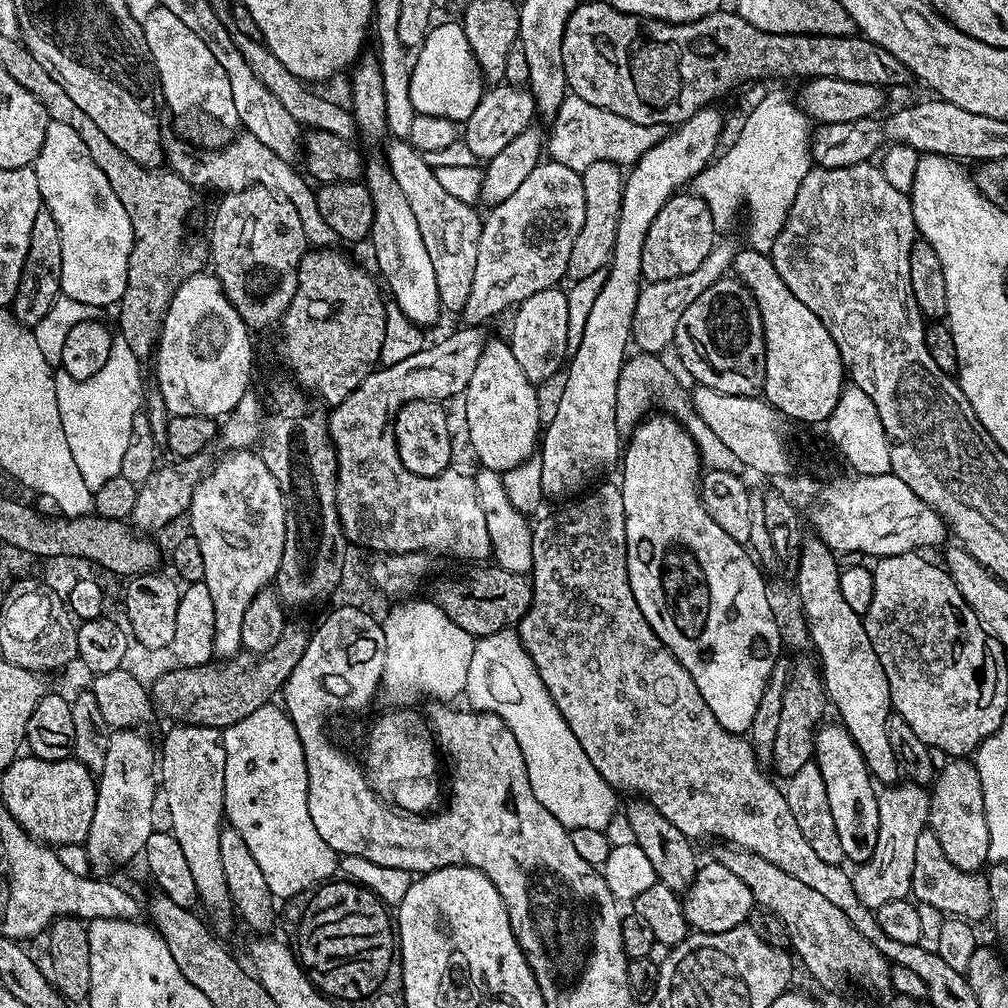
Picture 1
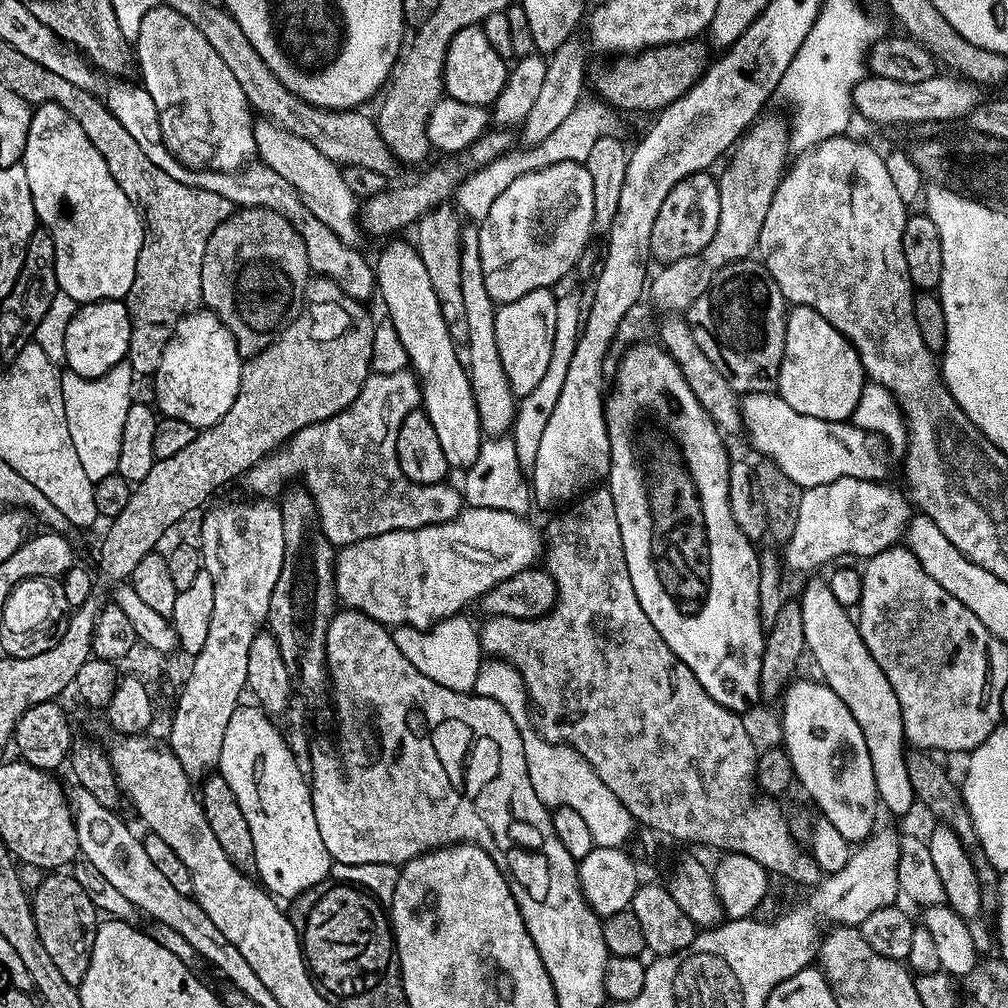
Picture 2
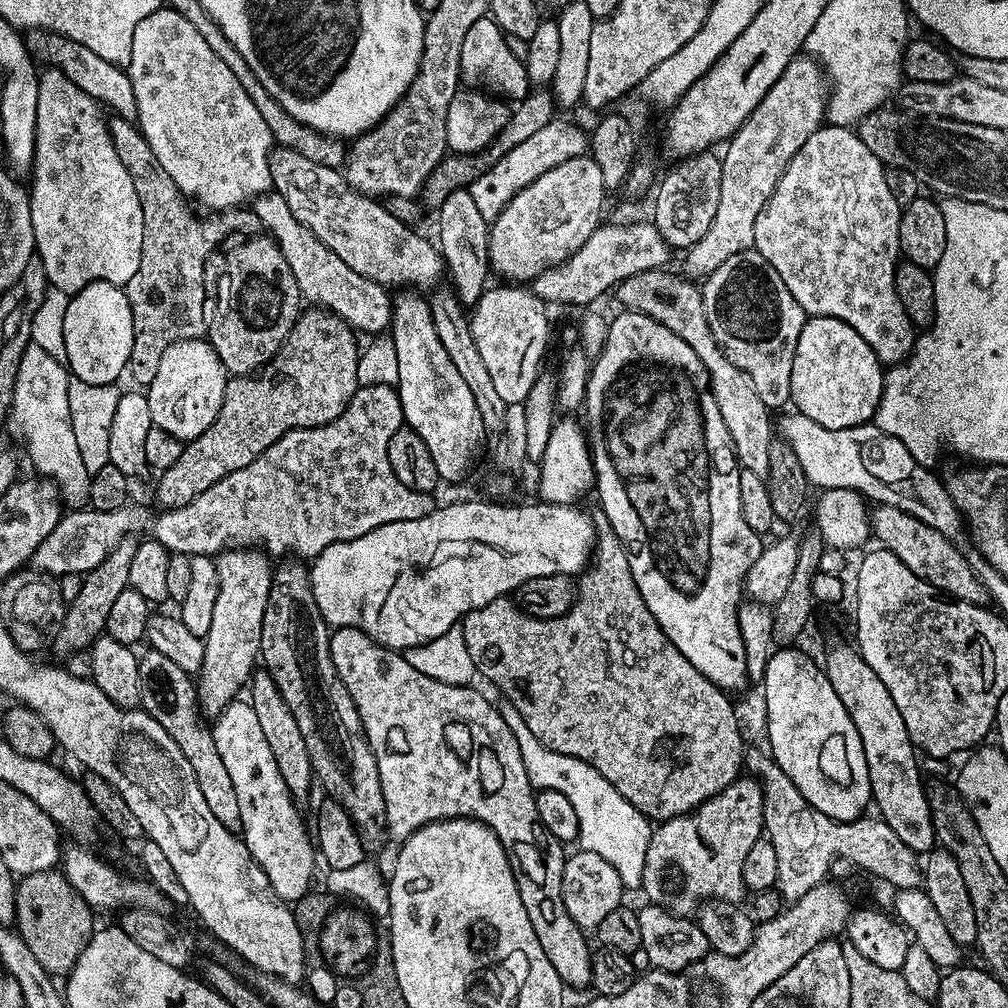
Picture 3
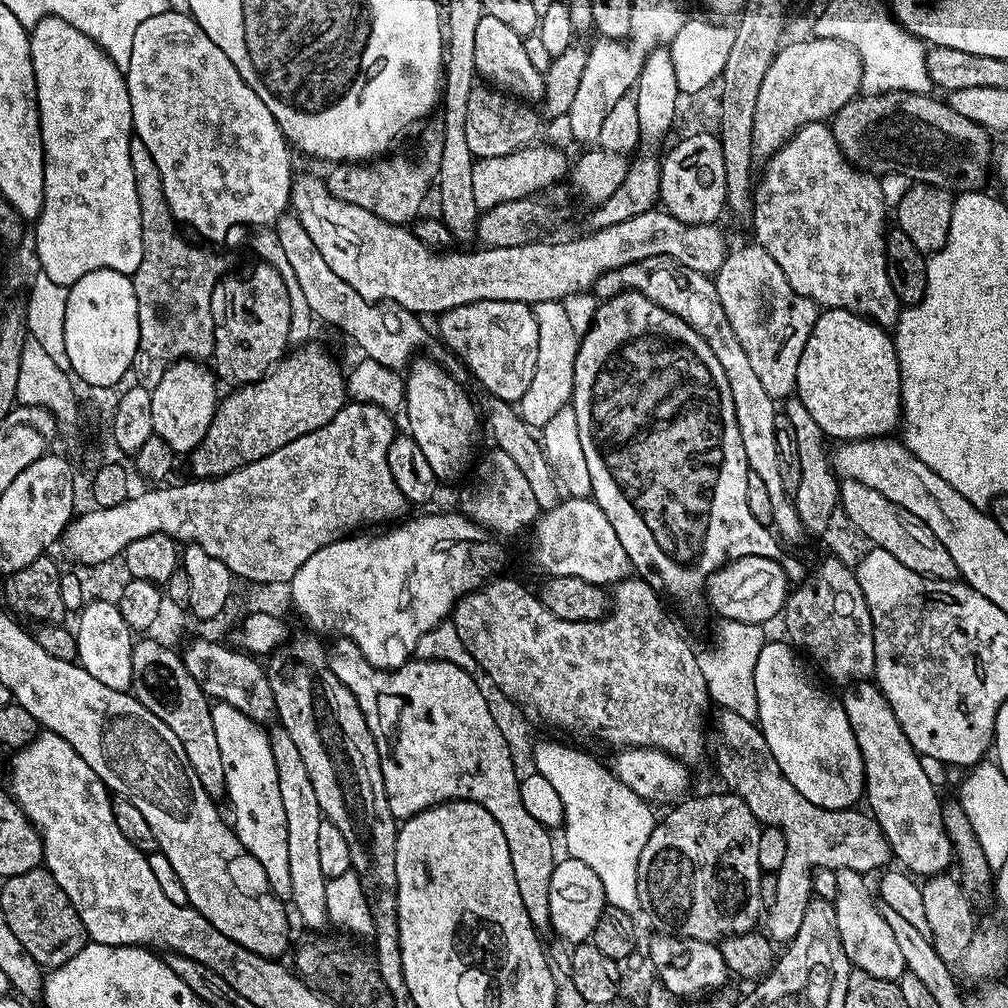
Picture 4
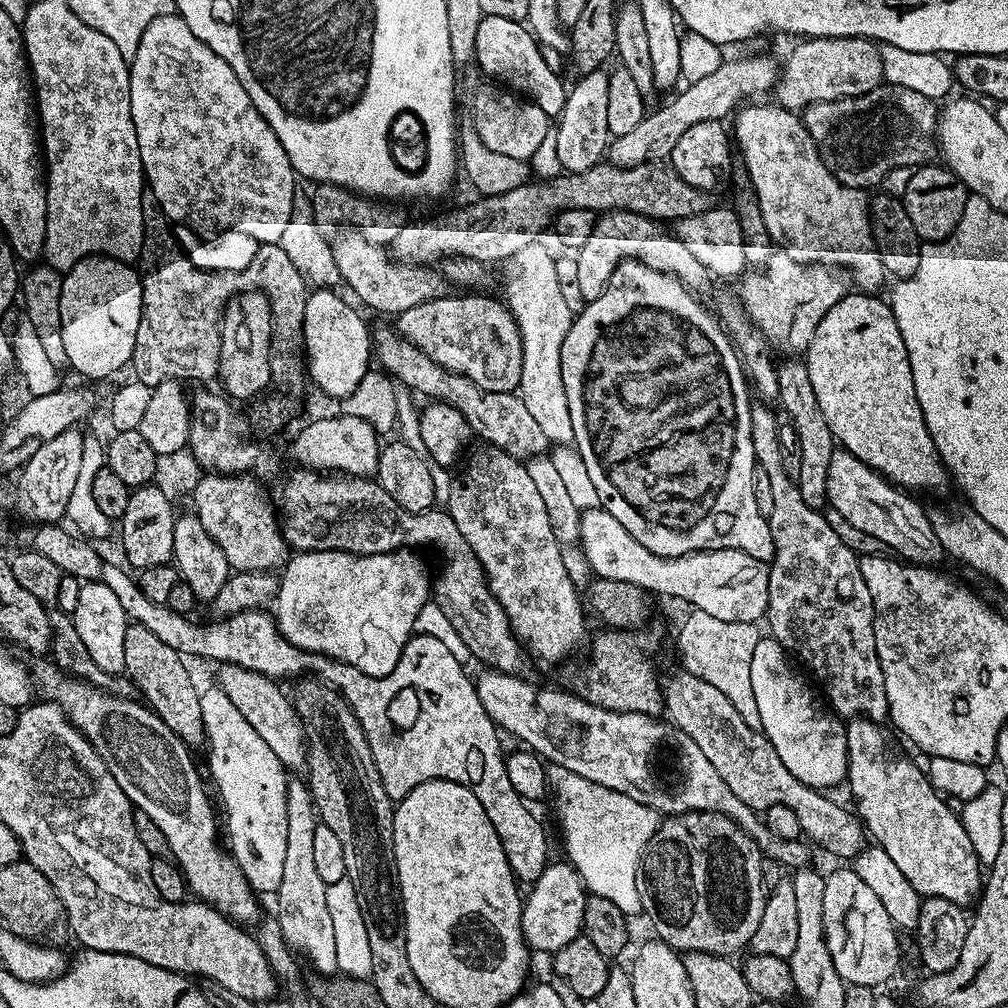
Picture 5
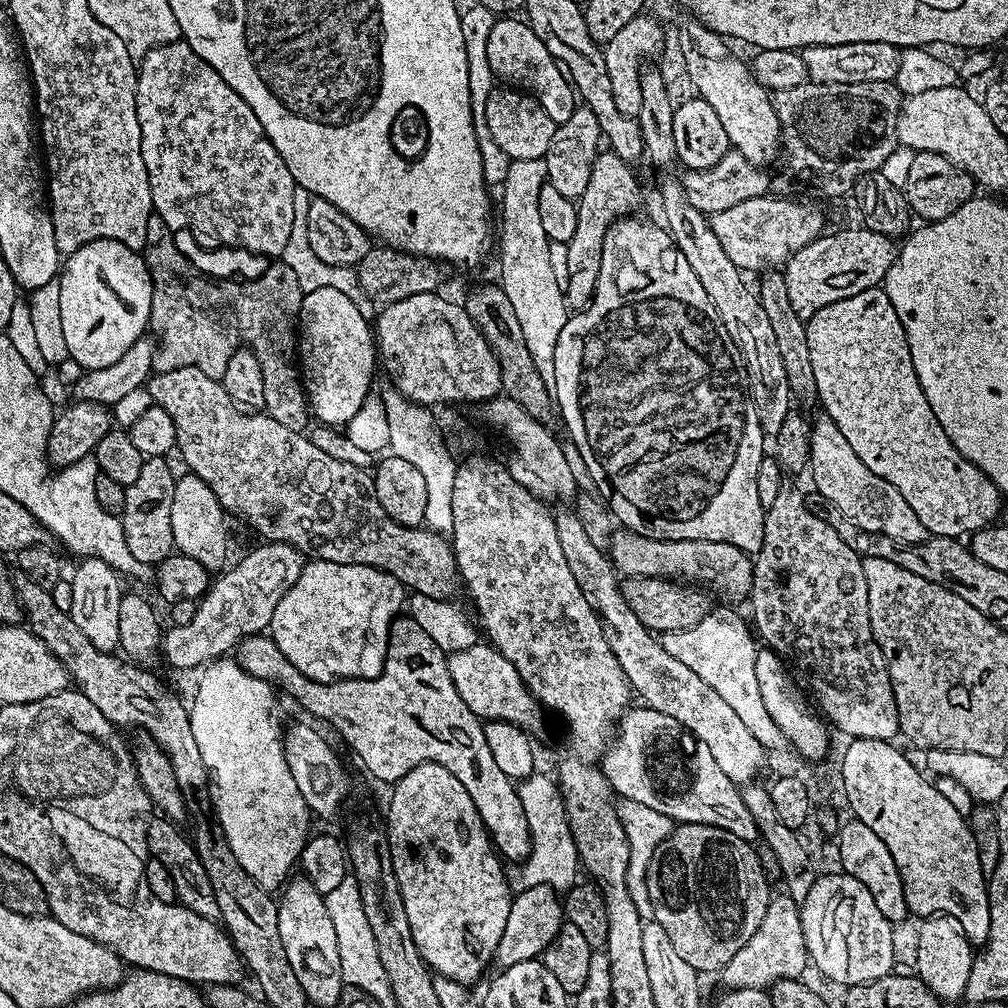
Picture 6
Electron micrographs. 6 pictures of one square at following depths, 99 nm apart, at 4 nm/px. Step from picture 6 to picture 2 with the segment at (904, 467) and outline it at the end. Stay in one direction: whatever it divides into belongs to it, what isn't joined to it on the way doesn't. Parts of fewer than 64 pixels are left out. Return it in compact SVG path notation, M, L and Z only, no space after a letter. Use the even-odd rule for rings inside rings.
M801 304L789 307L788 321L786 322L786 346L782 354L782 366L778 374L776 392L786 402L786 406L798 410L798 414L806 414L810 418L822 418L823 420L851 421L852 414L858 406L858 398L862 398L862 390L866 383L864 367L856 348L847 338L818 310L807 308Z

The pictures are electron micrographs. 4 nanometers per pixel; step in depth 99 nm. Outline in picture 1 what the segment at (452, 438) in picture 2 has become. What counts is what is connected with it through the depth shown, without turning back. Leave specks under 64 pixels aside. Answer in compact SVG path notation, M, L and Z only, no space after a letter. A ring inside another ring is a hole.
M368 156L362 182L367 186L374 202L370 245L372 244L372 252L376 255L375 271L379 279L386 288L388 283L388 288L392 291L391 299L401 308L402 314L410 323L417 326L434 323L442 316L434 266L430 263L430 254L426 254L426 242L422 242L414 210L410 210L410 202L406 202L406 194L402 194L402 186L398 186L398 178L394 178L387 159L380 157L379 160L376 156Z

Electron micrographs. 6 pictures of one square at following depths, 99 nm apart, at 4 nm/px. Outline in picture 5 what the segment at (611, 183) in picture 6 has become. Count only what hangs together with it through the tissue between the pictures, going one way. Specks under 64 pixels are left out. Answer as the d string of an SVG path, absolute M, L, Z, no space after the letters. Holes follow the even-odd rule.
M611 210L603 213L593 226L593 232L586 240L586 244L575 253L576 258L576 288L580 291L581 301L587 302L594 298L602 298L602 294L612 283L614 270L620 261L632 257L640 260L659 272L668 272L681 280L688 291L701 294L714 283L708 272L682 241L671 232L663 232L657 221L649 220L647 216L640 216L636 212Z

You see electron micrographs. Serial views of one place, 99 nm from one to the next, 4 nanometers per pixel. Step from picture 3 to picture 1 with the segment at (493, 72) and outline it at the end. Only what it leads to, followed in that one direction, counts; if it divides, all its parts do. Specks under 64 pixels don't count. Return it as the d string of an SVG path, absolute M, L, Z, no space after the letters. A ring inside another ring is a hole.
M452 20L433 23L413 59L409 96L414 112L463 122L474 114L474 106L478 106L485 91L484 72L474 58L474 50L470 50L463 23L455 24Z

